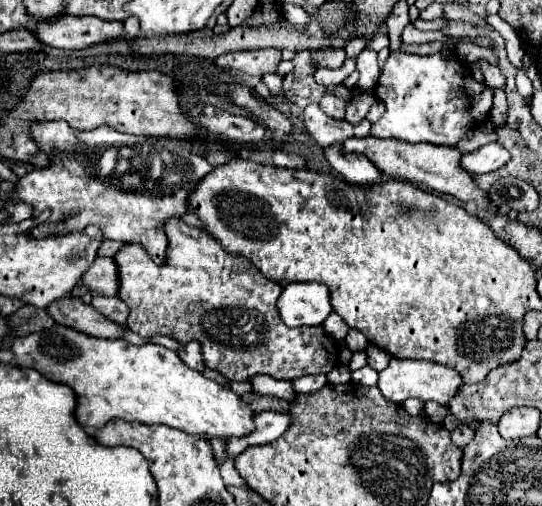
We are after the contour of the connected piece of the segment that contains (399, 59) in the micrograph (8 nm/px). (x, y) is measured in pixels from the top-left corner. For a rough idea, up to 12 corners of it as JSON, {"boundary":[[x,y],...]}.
{"boundary":[[391,51],[373,135],[453,147],[493,89],[459,57]]}

